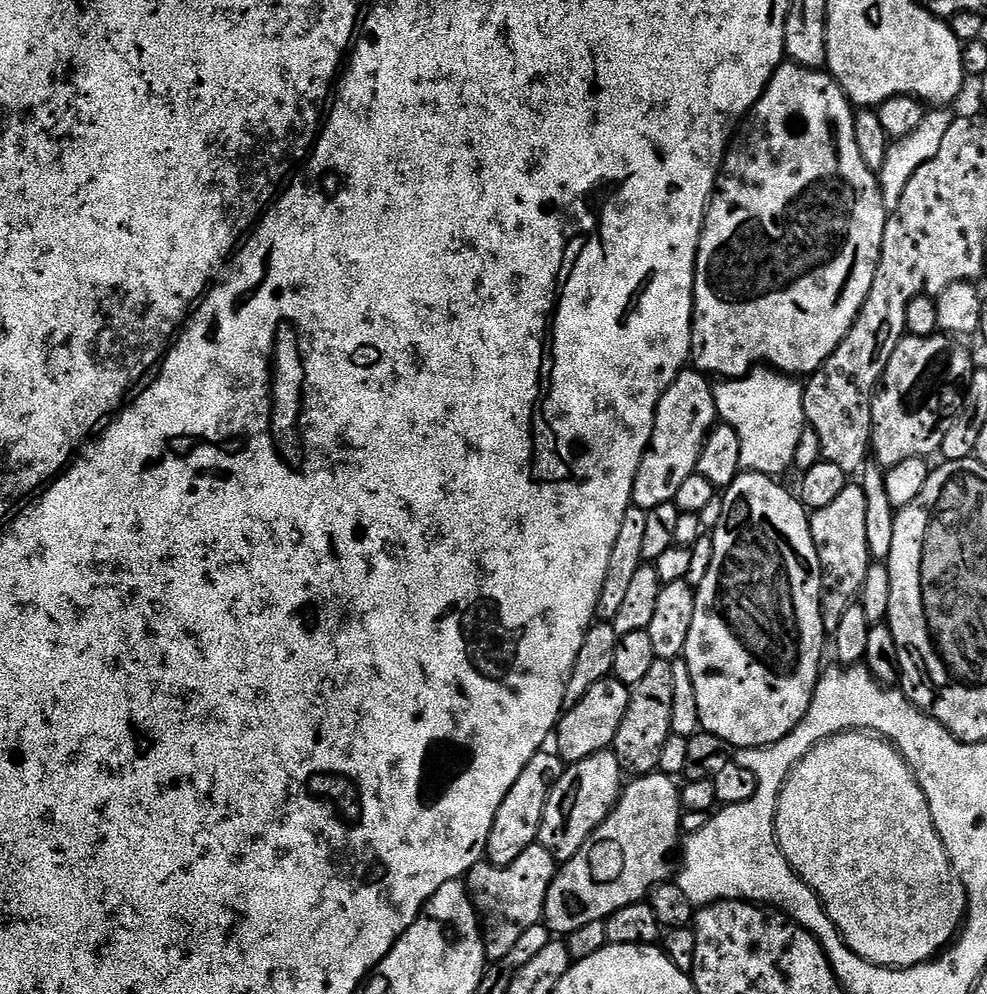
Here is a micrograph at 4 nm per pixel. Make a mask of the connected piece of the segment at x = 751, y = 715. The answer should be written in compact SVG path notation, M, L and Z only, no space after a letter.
M741 471L740 475L734 478L734 482L723 489L722 499L719 501L719 504L721 503L720 521L717 522L716 529L711 529L710 532L714 558L710 558L710 570L706 570L706 578L702 578L702 582L695 589L694 618L690 622L690 634L686 638L682 657L688 663L690 678L694 682L694 694L698 694L701 729L722 738L722 742L726 742L734 750L765 748L786 738L786 734L790 734L810 710L810 698L814 694L822 671L820 659L824 656L826 633L822 622L820 595L824 593L824 575L822 566L818 562L818 550L814 550L810 512L800 503L799 495L792 493L791 496L780 483L779 479L771 476Z

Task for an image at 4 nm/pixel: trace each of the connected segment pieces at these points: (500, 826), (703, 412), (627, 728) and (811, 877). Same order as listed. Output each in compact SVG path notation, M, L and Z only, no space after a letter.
M552 750L536 752L534 758L526 762L526 770L518 774L518 782L510 786L510 794L506 794L506 798L502 798L502 806L498 806L498 814L494 818L494 826L488 839L487 863L499 868L510 866L510 862L514 862L514 858L518 858L522 850L537 843L548 793L551 792L553 784L562 778L565 767L564 761Z
M685 370L668 387L666 394L662 394L656 411L652 441L648 443L634 478L632 503L635 507L645 508L649 512L663 504L673 503L682 482L696 475L702 446L718 423L713 387L713 381L704 373Z
M657 659L642 682L631 685L630 706L626 706L626 718L622 718L622 726L618 726L618 734L611 746L629 777L647 776L659 769L662 748L666 746L666 738L672 735L670 706L674 706L672 666L667 660Z
M865 730L862 732L840 732L836 736L830 737L828 740L821 740L818 746L814 746L811 751L806 754L806 758L802 758L802 762L788 775L788 781L784 784L784 789L780 792L778 806L776 807L776 841L780 843L782 854L790 862L790 866L795 872L805 880L806 883L814 890L814 894L820 900L820 904L824 907L824 912L830 918L830 922L834 922L837 932L843 938L845 944L850 950L854 950L854 954L858 954L866 962L876 964L885 970L899 970L902 968L913 968L919 964L927 964L929 960L940 955L957 939L958 933L961 931L962 925L965 923L968 915L968 892L964 889L962 881L954 878L952 871L952 863L946 854L946 846L942 846L942 838L938 834L938 830L934 826L934 818L930 814L930 806L926 802L926 794L922 790L922 786L916 781L916 775L910 770L910 766L902 758L902 754L887 740Z

